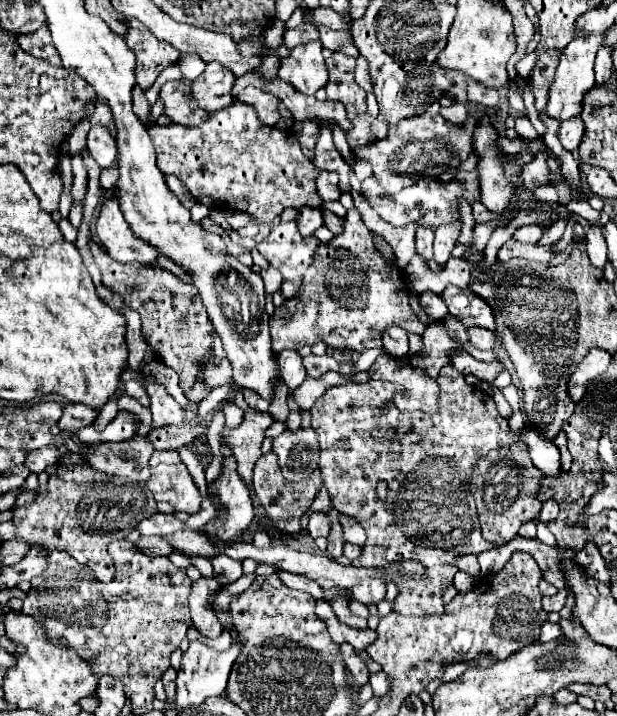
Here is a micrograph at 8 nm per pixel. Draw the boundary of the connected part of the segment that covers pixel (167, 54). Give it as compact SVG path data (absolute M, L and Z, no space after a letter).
M128 21L128 33L124 41L136 53L136 81L142 91L148 91L158 75L172 63L176 63L176 51L166 41L158 41L150 29L146 29L140 21Z

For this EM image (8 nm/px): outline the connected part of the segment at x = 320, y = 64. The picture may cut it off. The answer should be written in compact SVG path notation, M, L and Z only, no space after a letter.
M310 41L310 45L298 45L282 59L278 77L292 85L302 95L314 95L328 81L328 71L322 57L322 43Z

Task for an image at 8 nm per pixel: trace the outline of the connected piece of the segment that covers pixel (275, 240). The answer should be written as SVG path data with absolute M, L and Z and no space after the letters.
M294 221L278 223L272 227L268 239L258 245L258 251L276 267L284 281L282 281L282 295L294 297L300 289L304 271L310 267L312 257L316 253L318 239L316 237L302 237Z

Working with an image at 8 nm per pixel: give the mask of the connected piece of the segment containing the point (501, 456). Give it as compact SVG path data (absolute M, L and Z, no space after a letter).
M522 441L510 447L494 449L478 459L478 465L470 477L470 489L476 499L480 529L486 541L494 543L496 547L506 545L524 523L538 517L542 503L536 497L542 477L542 471L538 471L528 457L528 445Z

